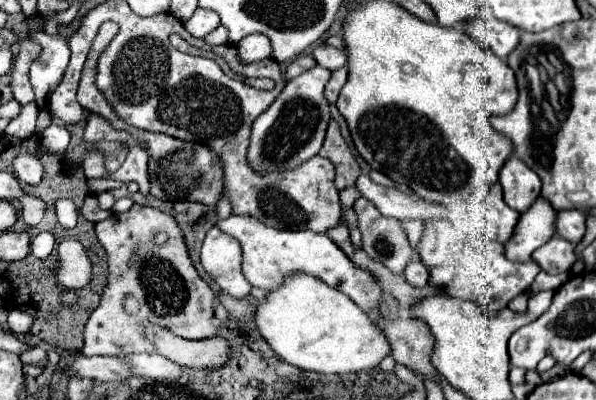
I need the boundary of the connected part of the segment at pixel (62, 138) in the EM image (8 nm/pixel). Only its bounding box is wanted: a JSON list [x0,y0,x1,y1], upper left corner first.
[40,123,70,151]

